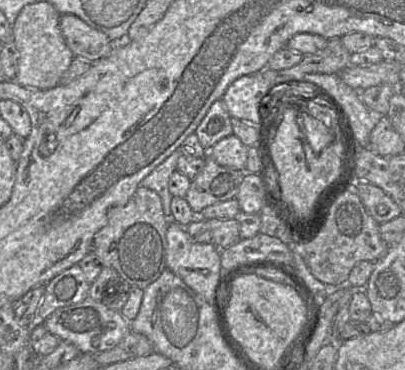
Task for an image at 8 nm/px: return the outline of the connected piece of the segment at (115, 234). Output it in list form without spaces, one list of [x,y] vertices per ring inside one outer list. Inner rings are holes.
[[[139,186],[126,205],[109,209],[107,219],[107,224],[94,235],[91,252],[98,257],[103,267],[116,270],[120,278],[130,286],[144,289],[154,282],[166,268],[168,219],[164,215],[160,196],[154,190]]]

